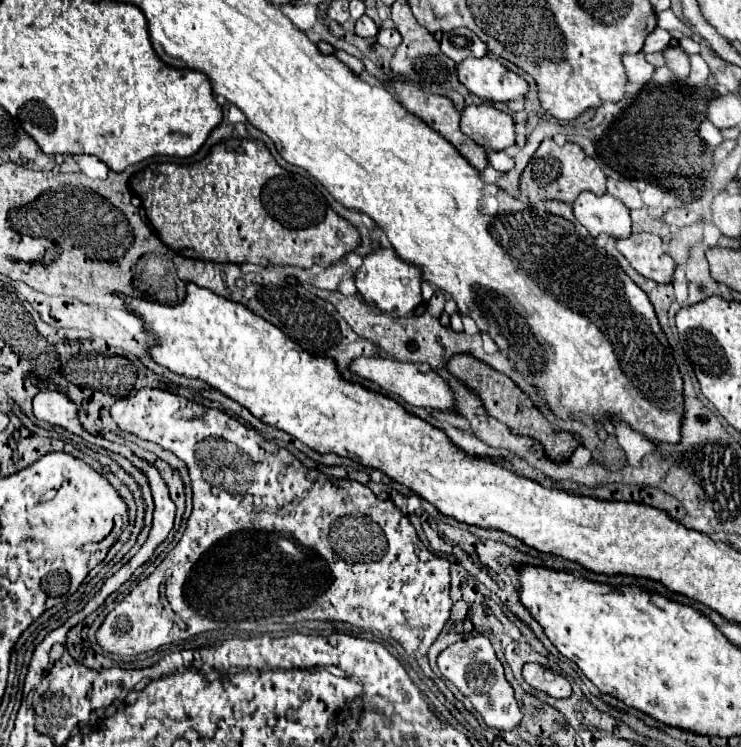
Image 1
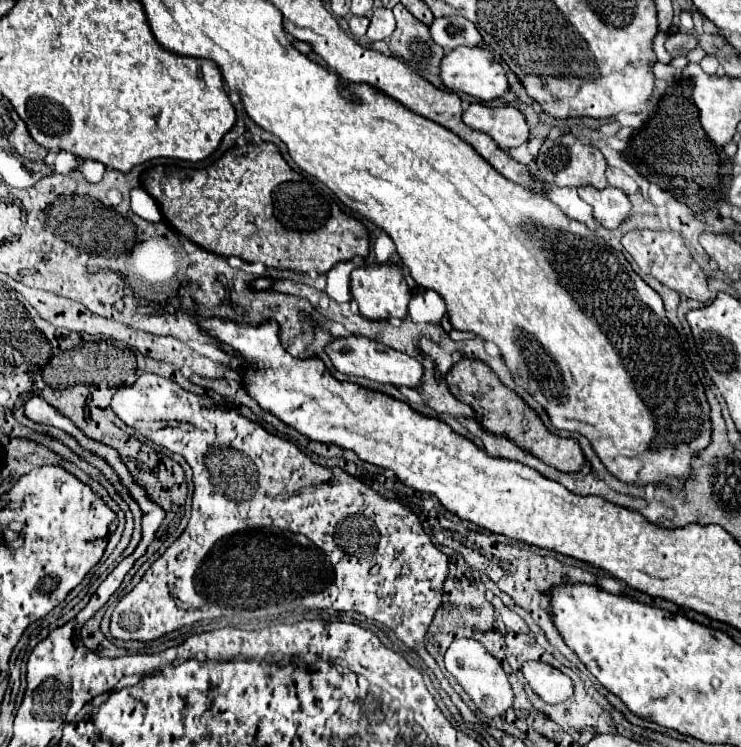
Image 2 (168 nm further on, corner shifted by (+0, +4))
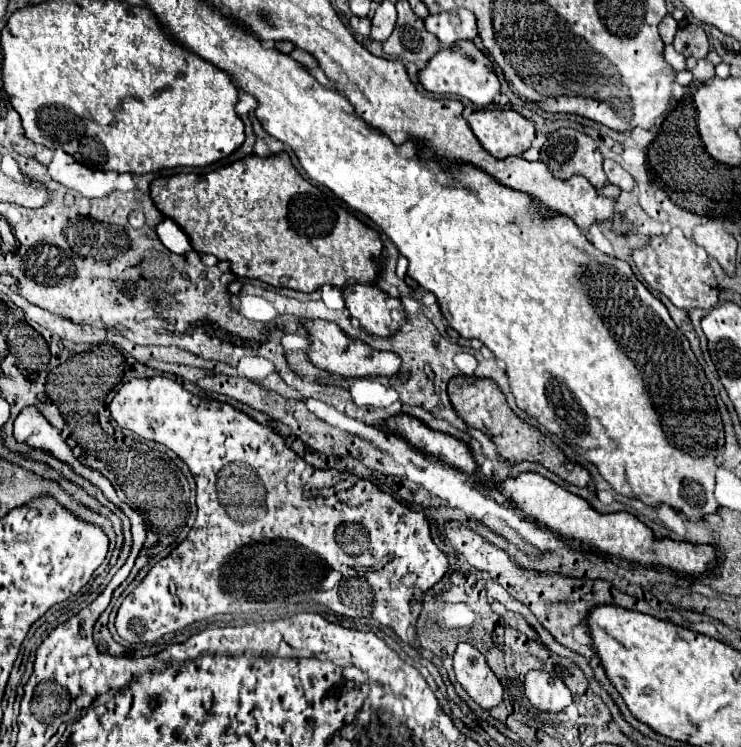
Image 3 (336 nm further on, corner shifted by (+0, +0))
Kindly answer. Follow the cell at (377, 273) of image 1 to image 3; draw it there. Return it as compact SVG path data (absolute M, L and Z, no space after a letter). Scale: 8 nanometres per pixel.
M348 284L342 288L342 292L350 316L356 318L368 334L386 338L404 326L406 312L402 302L388 298L388 294L378 286Z

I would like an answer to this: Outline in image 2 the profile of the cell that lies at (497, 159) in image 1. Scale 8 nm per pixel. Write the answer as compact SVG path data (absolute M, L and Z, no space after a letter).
M522 144L522 146L516 146L516 148L512 148L512 150L508 152L508 156L510 156L510 158L514 158L516 162L524 164L524 166L528 166L528 164L532 162L532 154L528 152L526 144Z

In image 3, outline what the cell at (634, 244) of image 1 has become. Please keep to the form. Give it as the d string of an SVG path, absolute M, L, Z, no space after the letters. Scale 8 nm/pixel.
M672 228L672 234L668 236L652 236L646 246L638 248L632 254L644 282L664 294L676 308L692 310L692 308L704 308L710 310L718 304L720 286L716 282L716 276L710 268L708 254L702 246L688 240L680 228Z

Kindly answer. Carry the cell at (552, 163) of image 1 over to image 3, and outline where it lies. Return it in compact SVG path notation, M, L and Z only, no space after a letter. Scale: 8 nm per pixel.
M560 128L548 136L540 152L540 162L544 162L556 178L580 174L588 178L594 188L602 188L606 184L598 144L590 136L572 128Z

